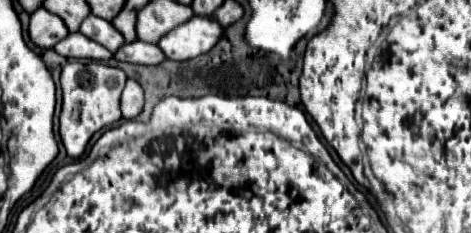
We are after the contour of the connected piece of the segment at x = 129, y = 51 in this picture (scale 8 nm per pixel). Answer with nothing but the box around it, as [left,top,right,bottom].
[114,41,164,65]

